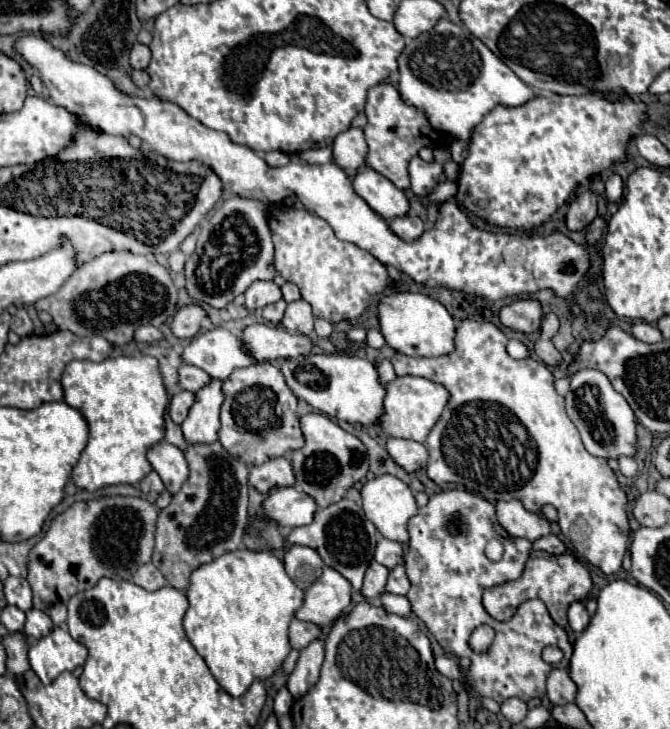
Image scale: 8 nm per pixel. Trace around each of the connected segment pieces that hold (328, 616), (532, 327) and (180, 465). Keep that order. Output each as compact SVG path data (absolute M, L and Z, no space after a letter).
M324 566L322 576L304 592L304 602L296 612L298 620L316 626L332 624L350 604L350 582L330 566Z
M534 298L514 300L500 308L500 322L506 328L512 328L522 334L538 332L540 322L542 322L542 306Z
M162 440L162 442L154 444L152 448L148 448L146 458L152 464L152 468L158 472L158 476L162 478L164 486L172 494L176 494L188 476L188 464L184 460L182 450Z

